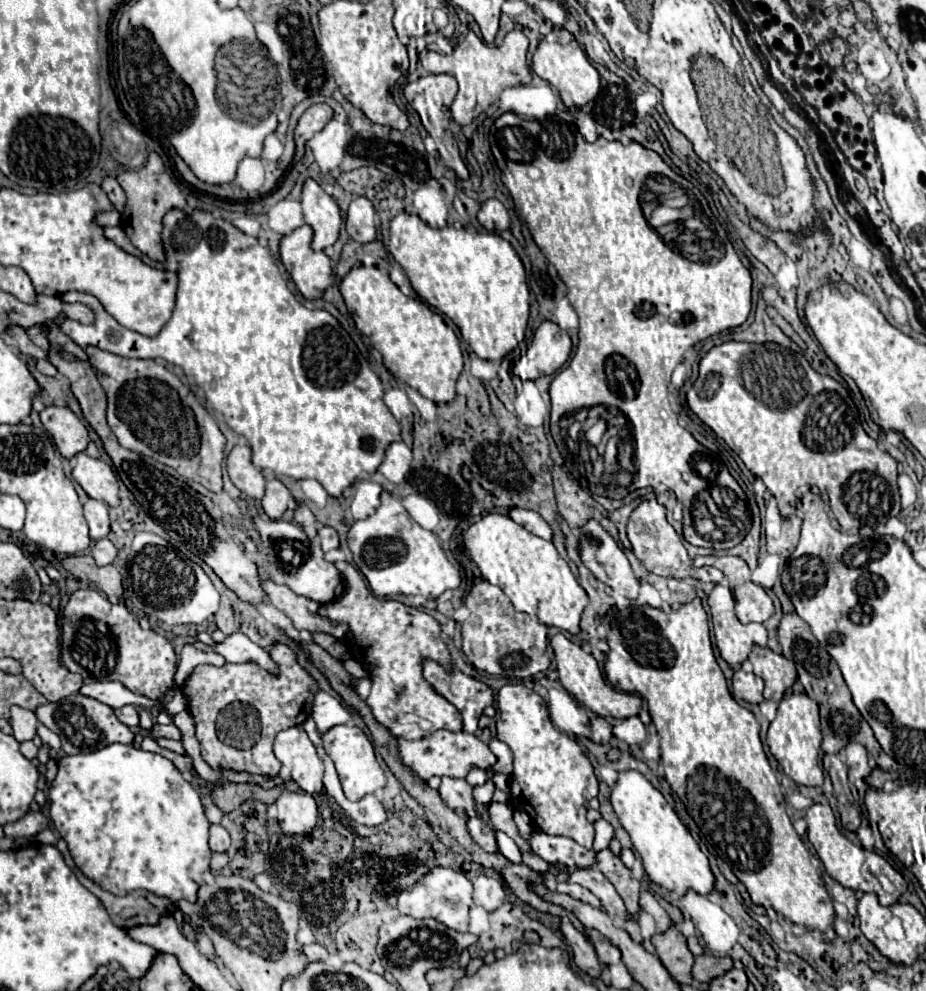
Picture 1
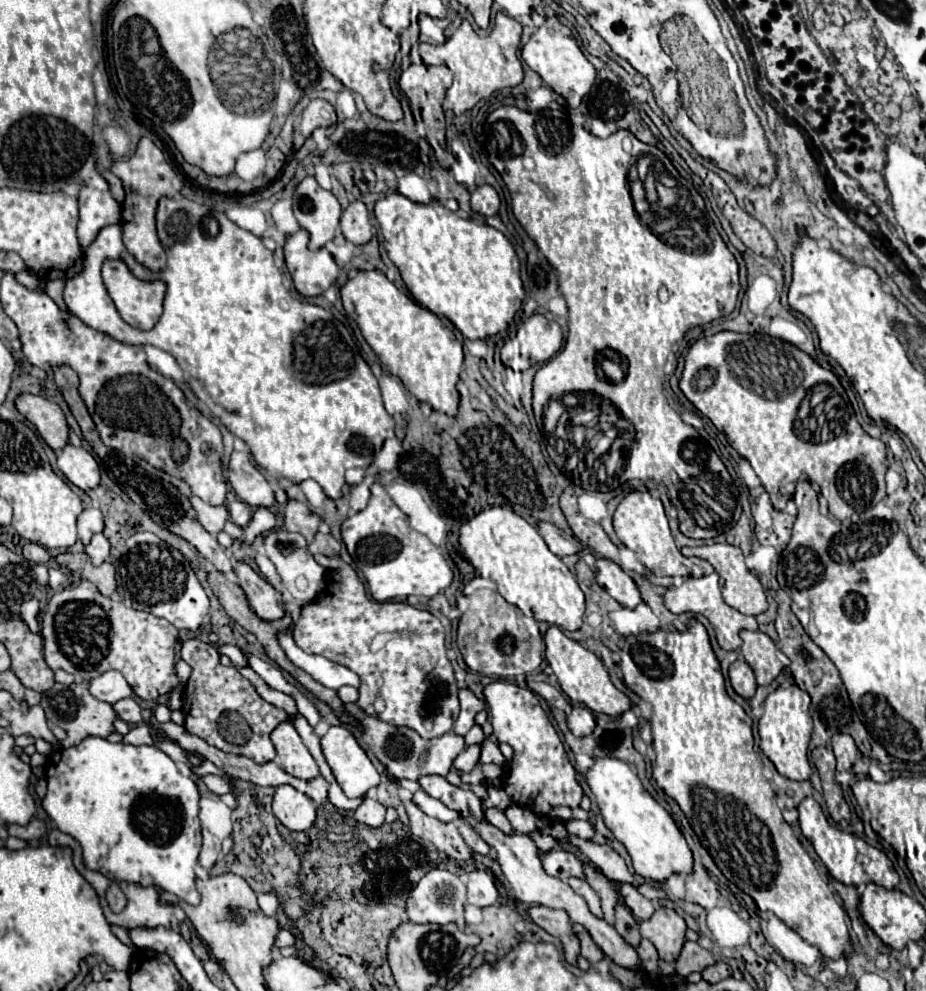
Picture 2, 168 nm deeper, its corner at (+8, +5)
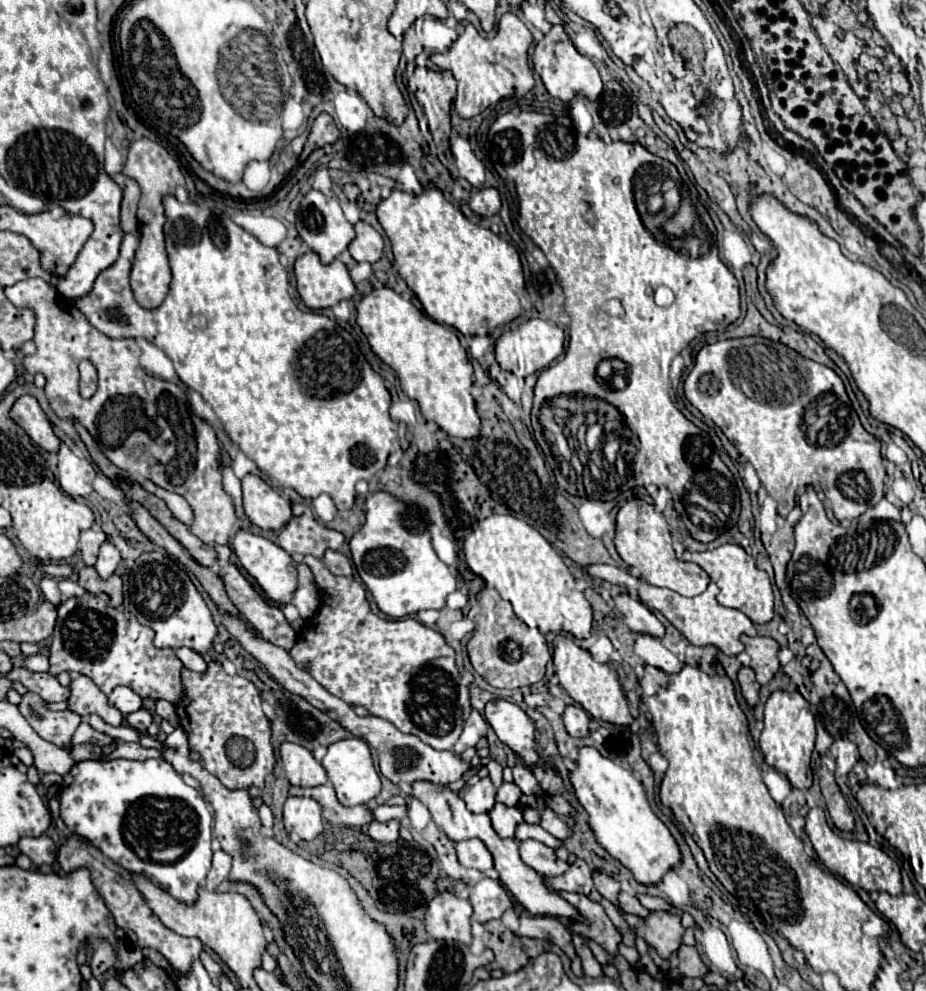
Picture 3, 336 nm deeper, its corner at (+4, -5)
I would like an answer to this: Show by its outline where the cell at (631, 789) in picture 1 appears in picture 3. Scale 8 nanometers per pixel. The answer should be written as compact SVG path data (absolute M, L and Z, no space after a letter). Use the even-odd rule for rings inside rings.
M596 748L578 750L576 770L570 772L574 794L588 812L588 824L596 842L622 862L640 884L658 884L662 876L680 862L680 850L670 830L652 812L642 782L614 760L602 756Z

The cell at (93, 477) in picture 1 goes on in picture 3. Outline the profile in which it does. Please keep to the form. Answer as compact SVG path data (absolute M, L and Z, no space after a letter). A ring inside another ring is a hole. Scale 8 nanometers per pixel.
M60 442L58 450L58 482L60 488L72 498L82 496L88 498L92 492L92 480L96 470L86 458L78 458L64 442Z

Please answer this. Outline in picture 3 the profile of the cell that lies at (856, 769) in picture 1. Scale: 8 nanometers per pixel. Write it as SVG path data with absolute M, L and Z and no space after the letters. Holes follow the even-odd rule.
M834 740L829 750L832 758L836 760L835 779L847 776L848 772L854 768L854 764L860 760L858 748L850 740Z

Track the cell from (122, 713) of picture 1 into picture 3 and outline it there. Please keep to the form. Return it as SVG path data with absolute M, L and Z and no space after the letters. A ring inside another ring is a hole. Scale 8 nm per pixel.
M140 708L138 712L128 714L126 720L128 720L128 724L130 724L132 728L136 728L138 732L146 732L148 726L152 724L152 714L150 714L146 708Z

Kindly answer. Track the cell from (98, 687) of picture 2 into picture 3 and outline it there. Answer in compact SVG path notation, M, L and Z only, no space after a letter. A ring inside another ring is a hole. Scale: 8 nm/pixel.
M118 686L112 690L112 694L108 696L110 704L116 706L124 716L136 712L142 708L142 698L138 694L134 694L134 690L126 688L126 686Z

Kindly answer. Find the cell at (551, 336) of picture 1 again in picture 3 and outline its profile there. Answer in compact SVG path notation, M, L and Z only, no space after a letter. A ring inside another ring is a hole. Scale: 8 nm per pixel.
M540 318L526 320L516 330L508 330L496 338L496 362L502 370L508 370L518 378L524 378L528 374L534 374L536 370L548 368L562 354L562 342L562 328L558 328L554 322L546 322Z

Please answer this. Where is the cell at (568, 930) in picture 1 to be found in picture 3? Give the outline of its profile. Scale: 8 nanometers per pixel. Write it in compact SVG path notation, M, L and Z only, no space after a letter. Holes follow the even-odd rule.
M520 916L520 926L516 930L516 936L550 940L552 944L562 948L568 958L576 956L574 946L572 946L572 934L558 918L552 918L552 916Z

